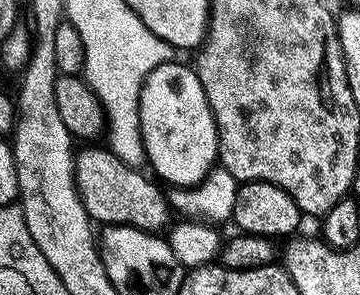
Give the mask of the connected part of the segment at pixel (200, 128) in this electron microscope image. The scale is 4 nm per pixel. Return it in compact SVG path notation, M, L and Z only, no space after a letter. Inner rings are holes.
M160 62L143 82L140 114L147 163L157 172L155 175L165 185L173 184L176 188L203 185L217 167L220 135L206 90L196 71L189 65L187 68L184 64Z

